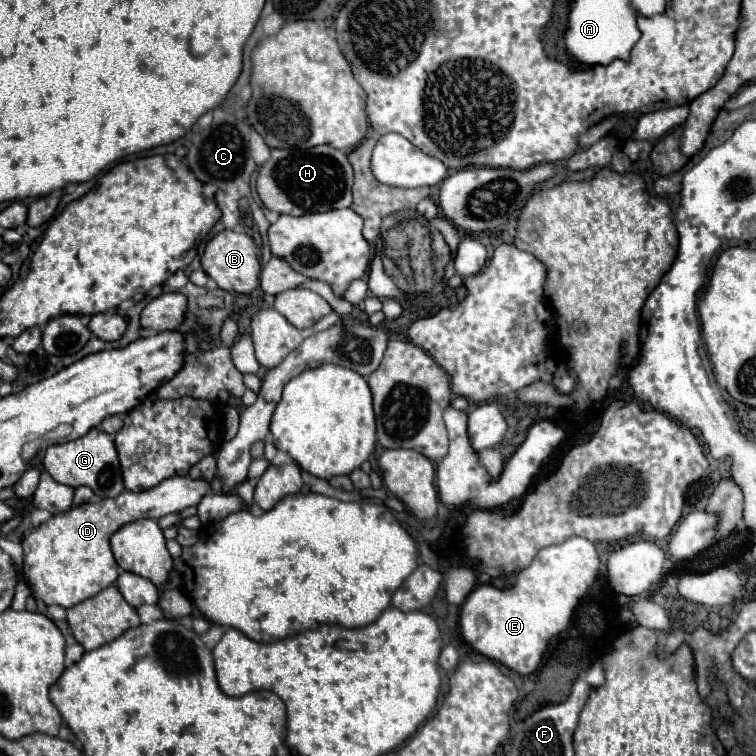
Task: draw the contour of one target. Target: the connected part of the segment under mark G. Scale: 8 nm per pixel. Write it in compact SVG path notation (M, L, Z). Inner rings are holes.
M93 428L89 434L77 440L49 446L43 456L43 466L59 484L67 484L73 488L89 486L99 498L115 498L123 490L123 476L113 438L99 428Z

